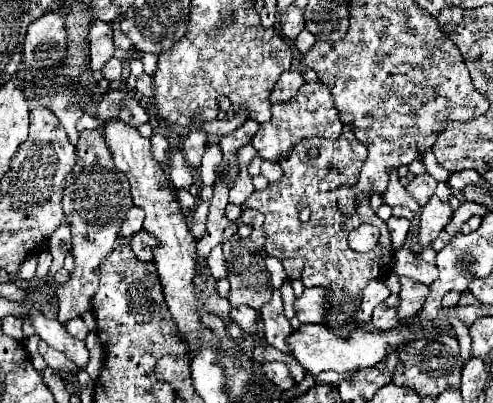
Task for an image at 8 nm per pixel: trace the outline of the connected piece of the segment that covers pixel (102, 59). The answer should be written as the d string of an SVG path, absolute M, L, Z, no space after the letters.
M94 20L88 32L88 40L90 40L90 66L92 70L100 70L114 54L110 24Z

